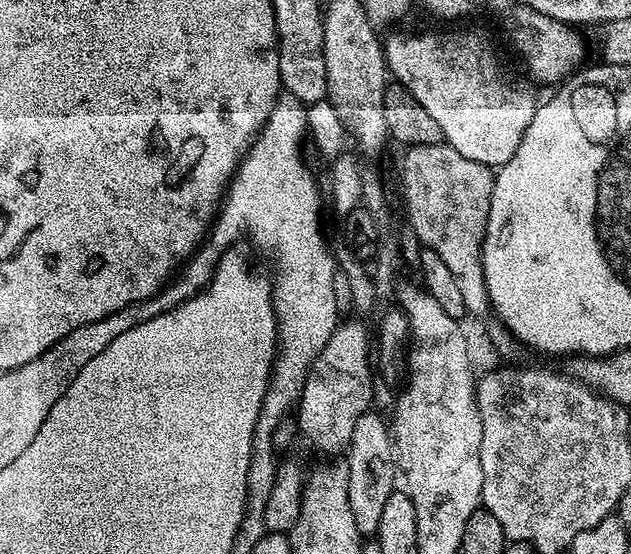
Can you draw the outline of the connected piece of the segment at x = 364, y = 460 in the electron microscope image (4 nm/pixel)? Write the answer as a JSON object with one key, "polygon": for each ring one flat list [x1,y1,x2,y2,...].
{"polygon":[[374,411,363,413,362,416,355,421,354,432,351,436,351,443,346,451,346,464,348,467,347,491,349,492,350,511,354,514,355,527,362,537,375,536,378,525,382,521,383,508,390,495,396,491,394,485,396,479,398,481,398,469,396,466,396,456,394,450,394,442,389,429,383,421,384,417]]}

